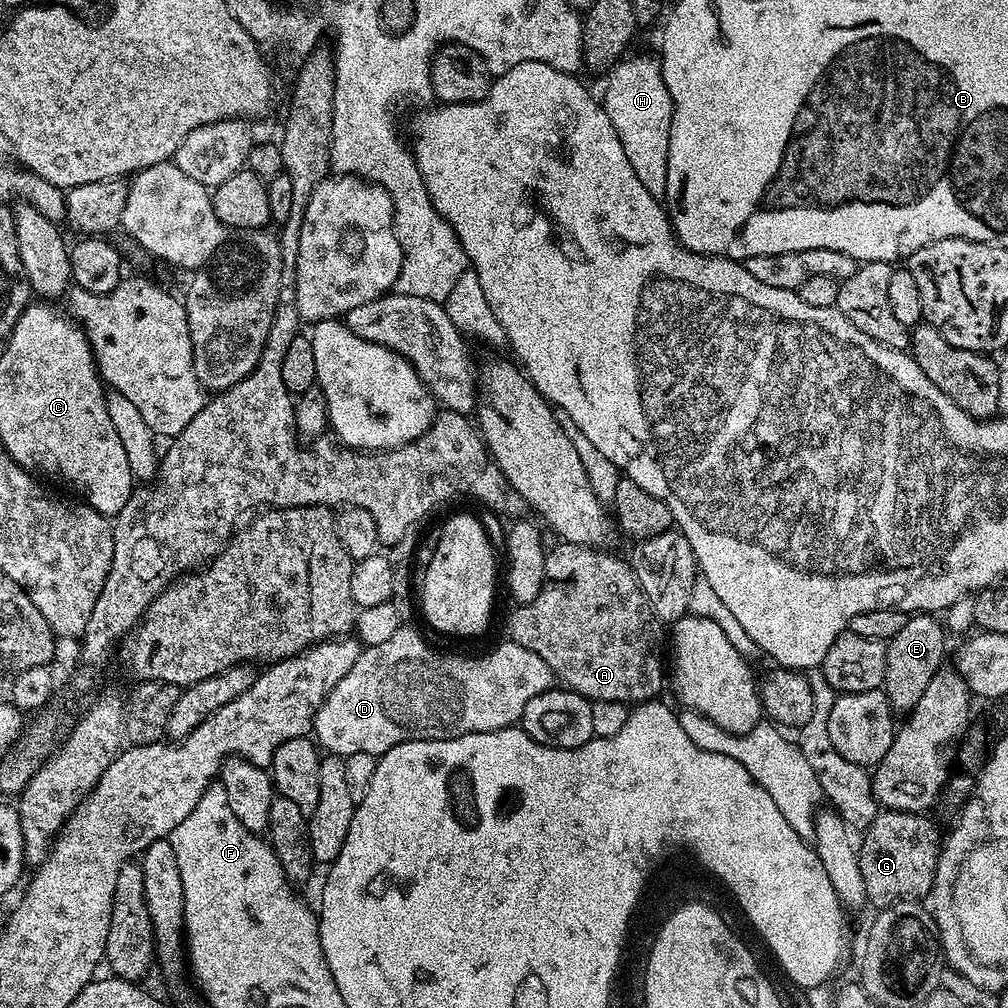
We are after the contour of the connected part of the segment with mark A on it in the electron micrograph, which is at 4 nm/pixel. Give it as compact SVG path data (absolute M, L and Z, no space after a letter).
M563 542L557 543L557 545L557 548L549 547L547 549L544 581L542 582L542 590L538 590L538 598L534 598L534 602L529 604L513 607L512 617L508 620L508 632L512 635L509 636L511 643L538 654L538 658L542 658L542 662L546 662L546 666L550 666L553 677L561 685L571 688L572 691L578 694L582 694L588 700L622 702L629 706L635 706L643 704L646 700L657 699L661 695L659 692L663 690L664 686L666 688L666 628L654 614L654 610L650 606L650 602L634 574L631 563L627 559L619 560L618 557L604 552L608 550L601 550L596 546L565 544Z

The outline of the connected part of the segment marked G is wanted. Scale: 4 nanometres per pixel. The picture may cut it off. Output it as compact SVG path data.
M880 810L870 826L862 832L858 844L862 878L866 881L868 904L876 910L886 909L900 900L919 901L932 891L942 847L942 832L936 829L931 815L919 812Z

